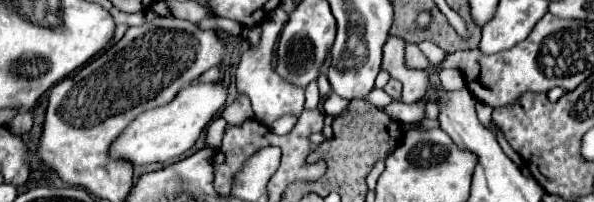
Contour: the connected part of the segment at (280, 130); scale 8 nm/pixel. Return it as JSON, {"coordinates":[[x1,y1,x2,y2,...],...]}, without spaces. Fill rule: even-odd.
{"coordinates":[[283,117,283,119,277,119,273,125,271,125,271,131,275,133,275,135,285,135,285,133,289,133,291,129,293,129,293,125,295,125,295,121,297,121,297,117]]}

